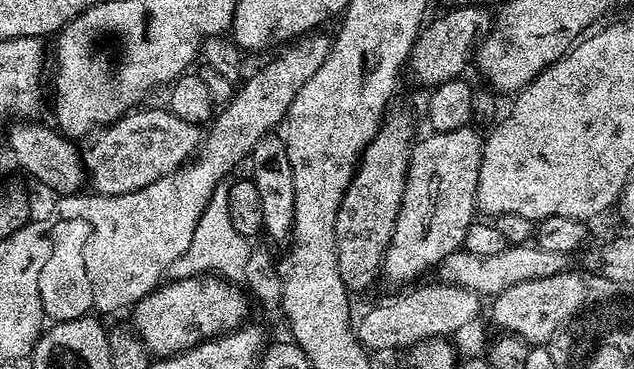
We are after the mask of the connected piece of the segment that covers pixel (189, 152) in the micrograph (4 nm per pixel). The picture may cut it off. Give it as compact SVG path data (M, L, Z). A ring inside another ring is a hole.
M167 109L144 110L121 115L91 140L92 148L84 155L84 165L87 182L92 182L91 190L95 194L121 195L150 185L158 181L158 177L166 177L183 167L199 152L202 131L197 124L182 121L182 117Z

